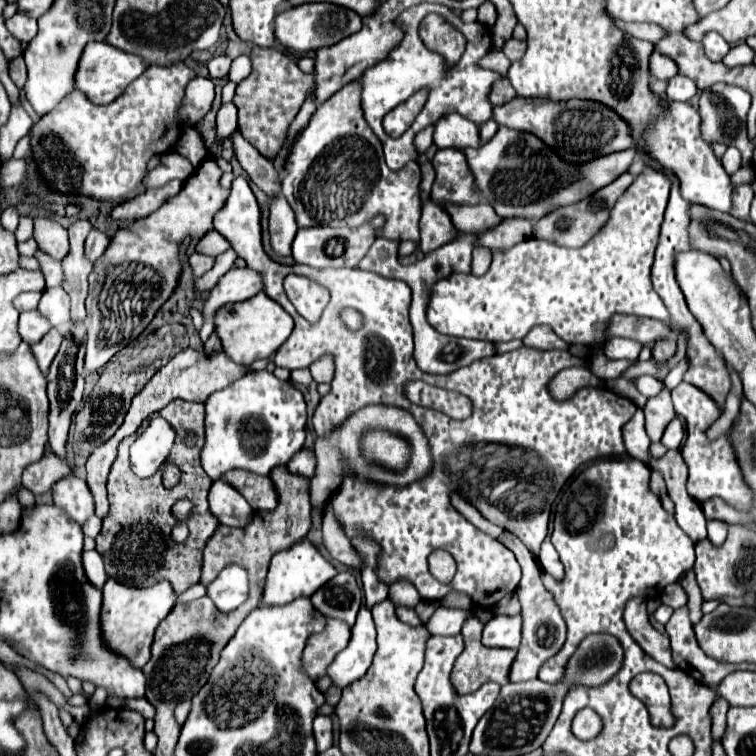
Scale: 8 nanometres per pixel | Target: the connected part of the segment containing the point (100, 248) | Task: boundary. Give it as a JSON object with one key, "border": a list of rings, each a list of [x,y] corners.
{"border":[[[93,228],[91,234],[89,234],[87,240],[85,240],[85,256],[87,256],[87,260],[89,260],[91,264],[95,264],[95,262],[103,256],[103,252],[105,252],[107,246],[109,246],[107,236]]]}

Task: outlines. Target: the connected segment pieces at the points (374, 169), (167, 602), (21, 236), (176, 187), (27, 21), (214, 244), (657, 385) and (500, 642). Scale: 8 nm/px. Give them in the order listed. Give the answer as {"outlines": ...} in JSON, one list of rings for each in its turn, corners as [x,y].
{"outlines":[[[[351,82],[339,92],[335,92],[325,104],[319,104],[311,116],[307,128],[299,134],[287,164],[285,178],[281,182],[281,194],[287,198],[295,212],[299,228],[313,226],[361,226],[371,220],[375,214],[387,216],[387,230],[381,230],[379,236],[391,240],[413,240],[419,246],[419,218],[421,218],[421,198],[419,198],[421,170],[419,164],[407,164],[399,172],[391,172],[383,158],[383,146],[373,130],[367,126],[361,112],[361,88],[359,82]]],[[[109,578],[103,586],[103,608],[101,608],[101,628],[105,642],[111,650],[129,656],[131,664],[143,668],[151,656],[151,644],[157,626],[173,610],[177,602],[177,592],[173,592],[167,580],[161,580],[153,586],[133,588]]],[[[21,218],[21,220],[19,220],[19,228],[17,228],[17,232],[15,232],[17,242],[29,240],[31,234],[33,234],[33,220],[31,220],[31,218]]],[[[173,180],[159,190],[147,190],[133,200],[117,204],[111,212],[111,220],[141,220],[153,214],[157,208],[161,208],[161,204],[165,204],[171,196],[175,196],[181,190],[181,186],[183,182]]],[[[17,12],[13,18],[7,22],[9,32],[19,40],[19,42],[29,42],[37,34],[37,20],[31,16],[25,16],[23,12]]],[[[211,230],[211,232],[207,232],[199,242],[197,242],[197,246],[195,246],[195,252],[199,252],[199,254],[205,254],[205,256],[219,256],[219,254],[223,254],[225,250],[229,250],[231,248],[231,244],[223,238],[223,236],[219,236],[219,232],[215,232],[215,230]]],[[[639,376],[639,378],[635,378],[635,386],[647,398],[655,396],[661,390],[661,382],[657,378],[653,378],[653,376]]],[[[495,614],[483,628],[483,644],[491,648],[519,648],[521,644],[521,614]]]]}

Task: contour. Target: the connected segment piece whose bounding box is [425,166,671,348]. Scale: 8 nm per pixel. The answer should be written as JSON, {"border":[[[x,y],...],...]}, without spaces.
{"border":[[[647,166],[629,186],[629,190],[625,190],[625,194],[617,200],[605,228],[601,228],[601,232],[597,232],[583,248],[569,250],[541,238],[529,238],[509,248],[511,254],[525,256],[525,268],[521,268],[521,264],[513,264],[513,268],[509,268],[509,264],[501,264],[501,256],[505,256],[507,250],[495,250],[493,262],[483,276],[473,276],[471,272],[455,272],[447,278],[437,280],[425,310],[429,324],[433,324],[433,328],[441,334],[467,336],[475,340],[487,340],[493,344],[509,342],[515,338],[523,340],[533,326],[547,324],[565,342],[583,344],[589,348],[605,340],[609,320],[613,314],[651,316],[655,320],[669,322],[669,312],[663,300],[653,290],[649,276],[649,260],[653,260],[657,248],[659,228],[669,200],[669,188],[669,178],[663,172],[657,172]]]}

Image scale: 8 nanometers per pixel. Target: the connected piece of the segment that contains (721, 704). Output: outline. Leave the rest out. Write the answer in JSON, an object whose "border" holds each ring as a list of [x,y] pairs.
{"border":[[[717,698],[711,706],[711,720],[713,720],[713,738],[719,740],[725,732],[725,714],[727,714],[727,700],[725,698]]]}

